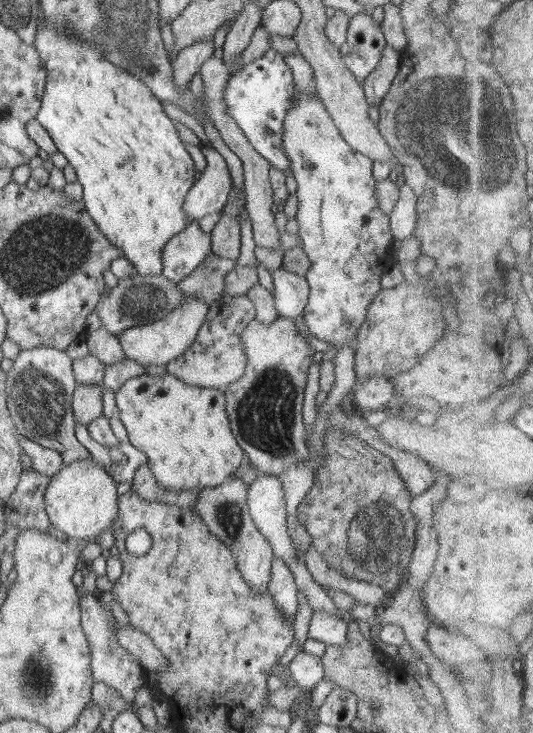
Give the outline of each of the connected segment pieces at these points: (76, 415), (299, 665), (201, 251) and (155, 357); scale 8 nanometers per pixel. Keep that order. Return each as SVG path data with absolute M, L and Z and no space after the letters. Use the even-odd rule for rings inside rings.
M78 383L73 394L73 416L75 422L88 426L90 421L103 414L101 385Z
M303 650L290 661L289 672L296 685L300 685L307 692L313 690L325 676L321 658Z
M198 220L168 240L163 248L163 274L179 283L186 279L212 253L211 234L200 229Z
M192 295L186 296L185 302L164 319L130 327L121 332L118 340L122 345L124 354L127 358L140 363L142 366L161 366L170 363L172 359L185 354L185 350L188 350L188 347L194 342L198 329L204 323L204 319L209 312L208 308L209 306L202 300L193 298Z

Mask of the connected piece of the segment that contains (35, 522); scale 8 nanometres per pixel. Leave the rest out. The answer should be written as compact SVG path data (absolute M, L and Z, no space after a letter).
M24 470L10 499L3 503L6 527L16 526L18 530L34 528L46 532L51 526L44 506L44 493L51 477L46 473Z

